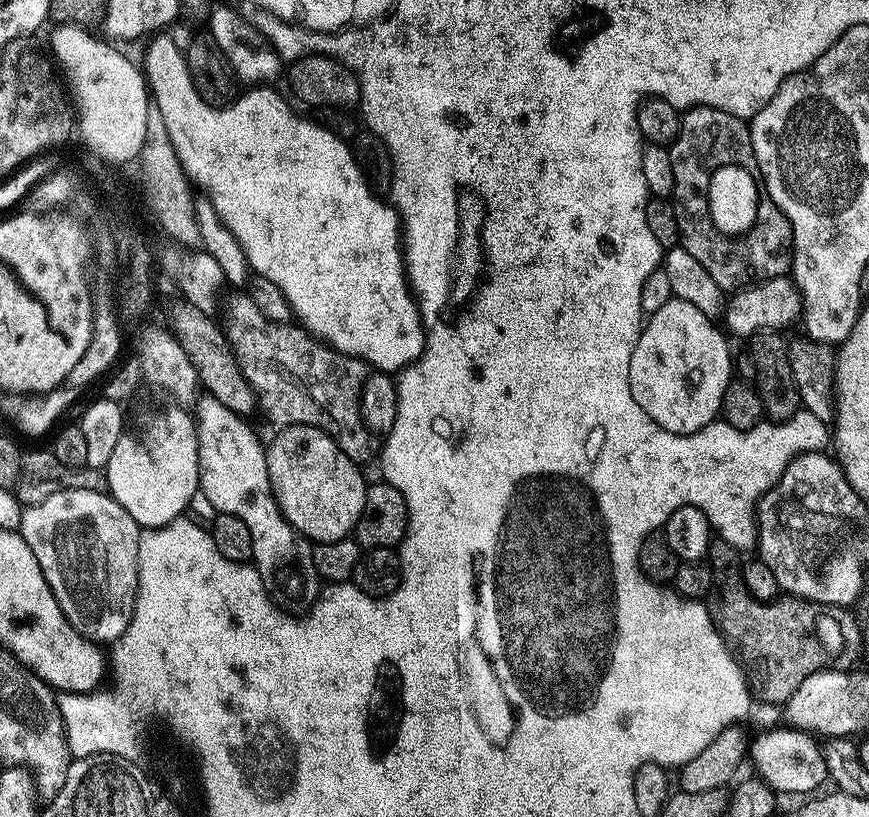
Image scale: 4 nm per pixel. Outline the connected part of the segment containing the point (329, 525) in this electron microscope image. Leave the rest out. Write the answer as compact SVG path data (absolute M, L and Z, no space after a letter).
M286 428L275 433L277 436L273 438L272 445L267 445L266 451L268 454L268 473L270 474L270 486L272 487L272 493L276 499L276 505L280 508L280 513L288 519L289 524L296 529L297 533L301 537L304 536L308 540L312 540L313 545L318 544L333 544L339 540L349 539L355 533L356 523L358 518L362 514L362 506L366 506L366 494L369 490L369 485L364 484L364 476L361 469L353 463L352 459L344 453L342 449L332 441L332 437L321 432L318 428Z

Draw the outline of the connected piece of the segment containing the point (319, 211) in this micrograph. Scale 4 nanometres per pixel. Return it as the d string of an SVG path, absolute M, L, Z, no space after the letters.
M252 86L247 89L245 96L237 95L227 106L213 108L198 94L198 90L184 92L182 96L162 96L160 101L154 104L155 111L164 112L162 123L170 142L174 146L174 154L178 154L178 162L184 167L184 173L189 181L199 191L208 197L208 201L214 206L218 218L234 234L238 246L242 246L242 254L248 259L249 269L256 276L266 278L282 290L286 302L292 308L293 317L301 320L303 327L315 339L327 344L336 351L353 356L355 360L370 362L371 367L385 374L400 374L413 362L420 359L422 351L422 337L424 323L420 320L420 305L408 283L406 269L404 267L404 253L402 251L402 223L399 215L393 213L393 205L381 199L375 192L368 188L364 181L364 175L356 165L353 149L339 136L333 134L331 128L323 123L315 124L304 116L296 116L296 112L290 105L284 104L284 100L275 92L272 86Z

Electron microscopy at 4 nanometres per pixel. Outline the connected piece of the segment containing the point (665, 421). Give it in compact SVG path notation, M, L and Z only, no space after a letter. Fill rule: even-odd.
M673 298L662 306L662 310L651 313L643 321L634 354L630 354L630 394L636 404L644 408L645 414L651 416L652 423L660 425L665 432L697 432L716 420L724 407L728 385L734 379L734 352L724 341L725 333L719 327L716 329L708 321L707 314L692 303L691 299Z

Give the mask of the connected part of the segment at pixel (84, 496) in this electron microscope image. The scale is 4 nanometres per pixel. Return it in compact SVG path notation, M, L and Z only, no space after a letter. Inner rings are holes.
M68 488L50 493L38 505L25 507L20 514L18 532L25 542L32 540L30 550L40 563L44 580L50 586L62 614L72 623L72 629L93 642L115 642L132 620L128 604L136 605L136 593L132 588L138 590L138 550L142 540L139 535L136 537L138 528L131 517L103 491ZM116 588L124 588L128 596L120 600L120 596L116 596Z

